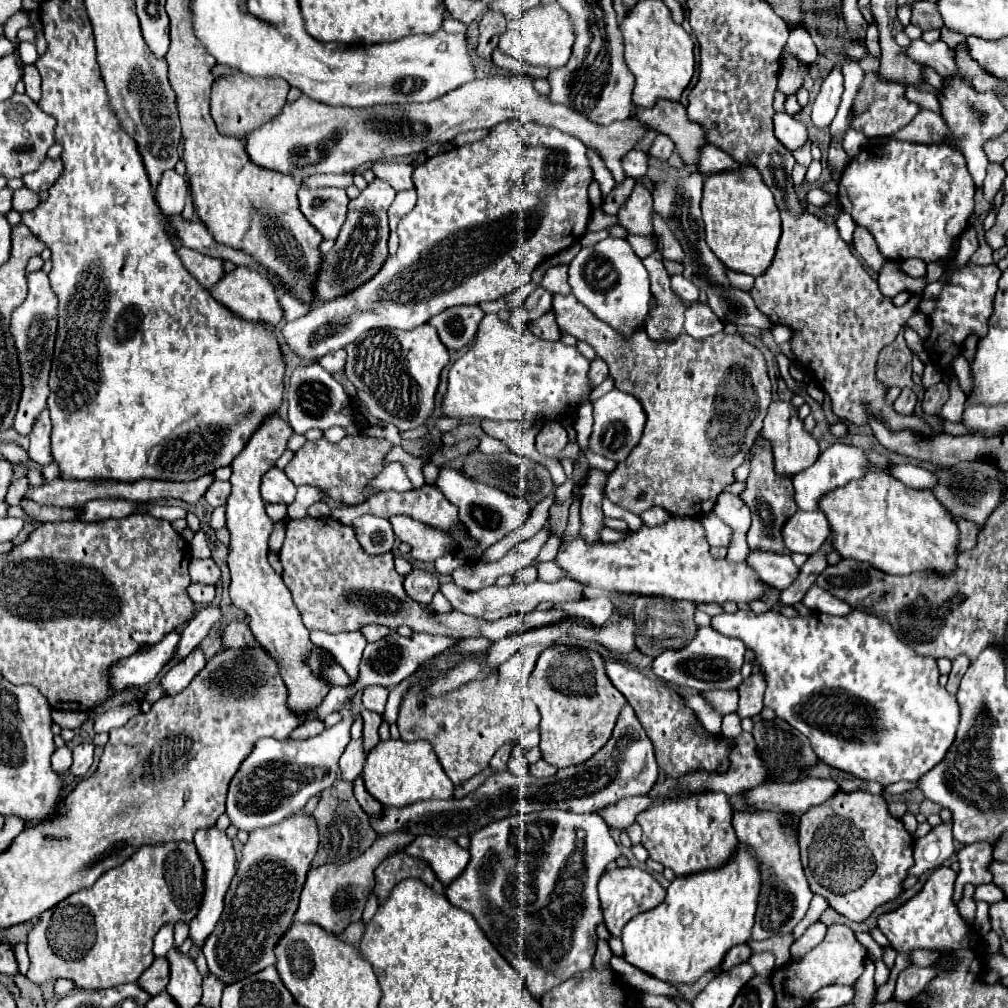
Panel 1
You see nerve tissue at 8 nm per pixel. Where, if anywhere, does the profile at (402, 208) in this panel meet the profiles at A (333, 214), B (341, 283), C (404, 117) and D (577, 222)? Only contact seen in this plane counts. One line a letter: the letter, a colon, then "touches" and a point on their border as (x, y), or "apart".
A: apart
B: touches (387, 211)
C: apart
D: touches (411, 209)

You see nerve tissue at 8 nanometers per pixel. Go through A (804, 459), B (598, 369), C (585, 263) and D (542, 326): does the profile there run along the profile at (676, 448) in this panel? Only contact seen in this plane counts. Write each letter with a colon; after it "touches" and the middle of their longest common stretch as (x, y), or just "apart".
A: touches (765, 416)
B: touches (604, 363)
C: touches (601, 319)
D: touches (555, 321)

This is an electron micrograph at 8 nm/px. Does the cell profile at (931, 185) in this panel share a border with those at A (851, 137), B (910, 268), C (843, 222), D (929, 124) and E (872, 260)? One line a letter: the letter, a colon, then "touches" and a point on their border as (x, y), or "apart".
A: touches (860, 151)
B: touches (915, 257)
C: touches (850, 217)
D: touches (917, 142)
E: touches (874, 240)

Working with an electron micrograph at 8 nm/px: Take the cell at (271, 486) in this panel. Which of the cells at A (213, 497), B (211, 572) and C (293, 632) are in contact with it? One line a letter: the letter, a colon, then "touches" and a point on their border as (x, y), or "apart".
A: apart
B: apart
C: touches (260, 484)

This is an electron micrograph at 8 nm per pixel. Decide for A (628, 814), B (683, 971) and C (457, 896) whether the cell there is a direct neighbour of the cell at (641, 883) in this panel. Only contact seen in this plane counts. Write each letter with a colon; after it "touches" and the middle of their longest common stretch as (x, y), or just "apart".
A: apart
B: touches (642, 912)
C: touches (598, 896)

